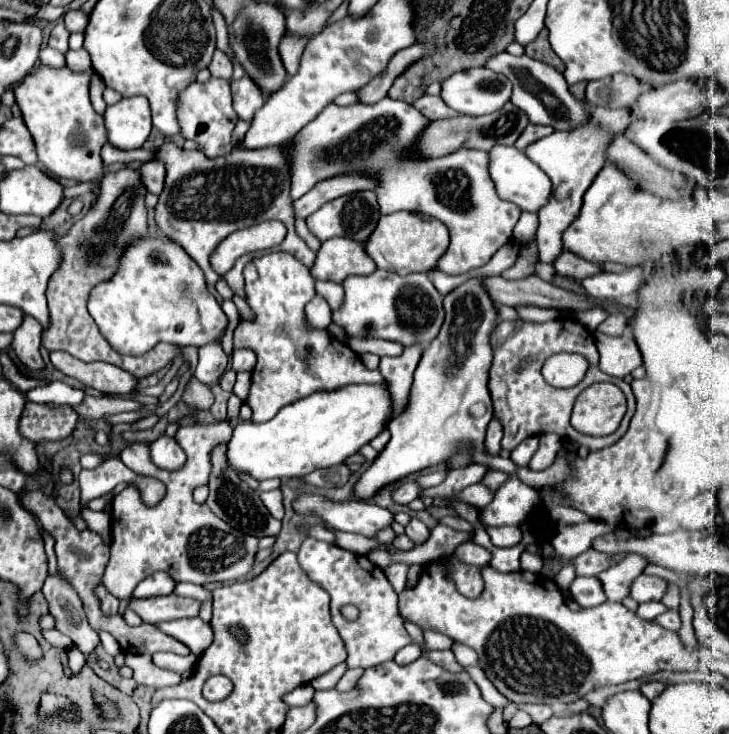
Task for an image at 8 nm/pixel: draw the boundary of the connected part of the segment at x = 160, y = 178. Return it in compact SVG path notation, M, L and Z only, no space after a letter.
M151 161L141 167L141 173L143 173L143 183L147 185L147 191L159 195L165 183L165 165L161 161Z

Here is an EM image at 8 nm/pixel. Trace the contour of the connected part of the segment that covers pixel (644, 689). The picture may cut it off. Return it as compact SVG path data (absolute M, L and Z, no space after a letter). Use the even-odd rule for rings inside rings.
M647 683L647 685L641 685L641 693L647 697L647 699L655 699L655 697L659 697L661 693L663 693L663 689L665 689L665 685L663 683Z

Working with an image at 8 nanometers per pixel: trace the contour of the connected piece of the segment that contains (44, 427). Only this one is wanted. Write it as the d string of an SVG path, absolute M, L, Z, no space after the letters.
M27 401L23 411L21 433L23 437L35 443L55 441L71 435L77 421L79 421L79 415L69 405L51 409L47 405L37 405Z

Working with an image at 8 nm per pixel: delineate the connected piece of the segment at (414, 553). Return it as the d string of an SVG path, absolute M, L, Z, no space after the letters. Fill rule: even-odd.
M438 524L430 534L429 539L421 546L407 551L407 553L389 553L381 549L373 549L369 559L375 561L379 567L387 567L391 563L409 563L424 565L452 554L461 543L472 539L473 533L458 532L446 525Z

